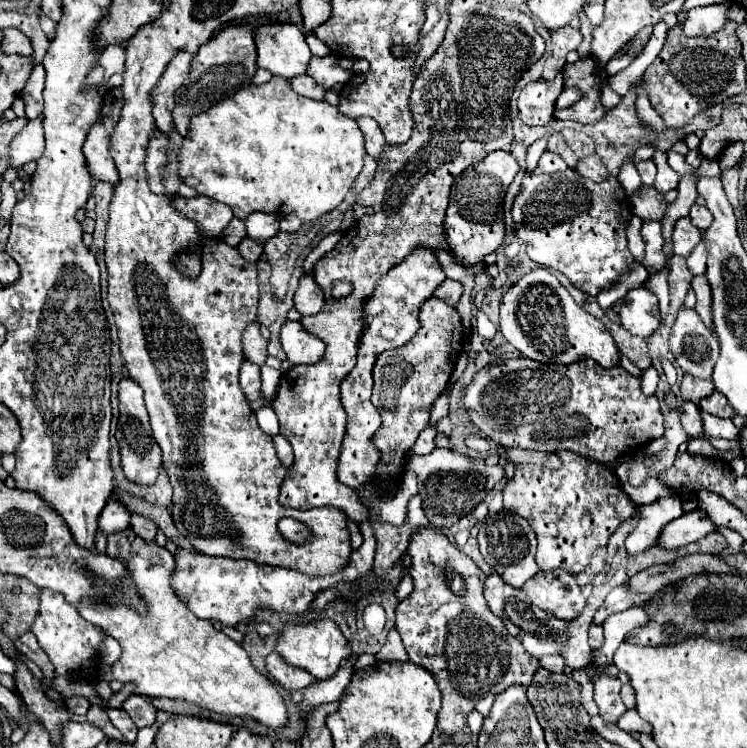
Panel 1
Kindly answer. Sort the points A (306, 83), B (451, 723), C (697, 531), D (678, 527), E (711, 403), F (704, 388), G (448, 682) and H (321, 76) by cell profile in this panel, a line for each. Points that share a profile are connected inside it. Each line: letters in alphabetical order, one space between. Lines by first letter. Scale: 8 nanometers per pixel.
A
B G
C D
E
F
H

